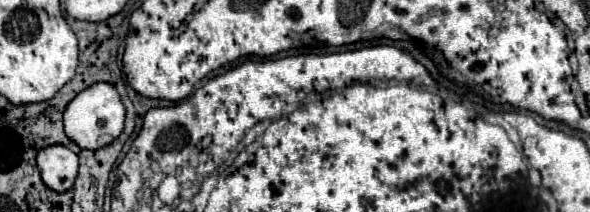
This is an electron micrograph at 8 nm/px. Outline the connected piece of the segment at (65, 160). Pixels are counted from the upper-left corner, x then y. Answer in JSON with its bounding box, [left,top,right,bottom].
[38,144,78,192]

